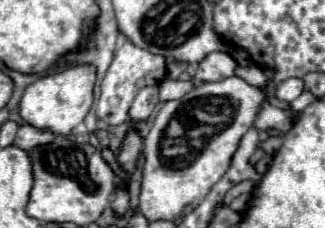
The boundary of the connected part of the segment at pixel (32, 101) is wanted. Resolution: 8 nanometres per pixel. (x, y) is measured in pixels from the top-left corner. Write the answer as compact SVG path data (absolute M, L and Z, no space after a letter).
M71 64L57 74L37 78L33 84L27 86L21 98L19 104L21 118L39 130L51 130L55 134L67 136L87 116L93 104L93 86L95 86L95 66L91 64Z

